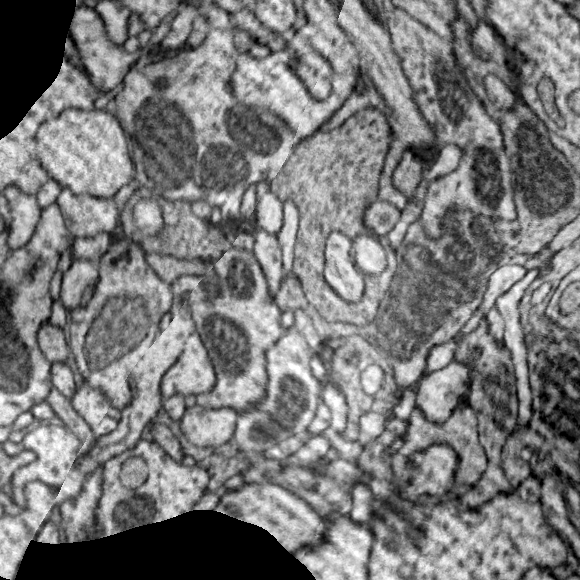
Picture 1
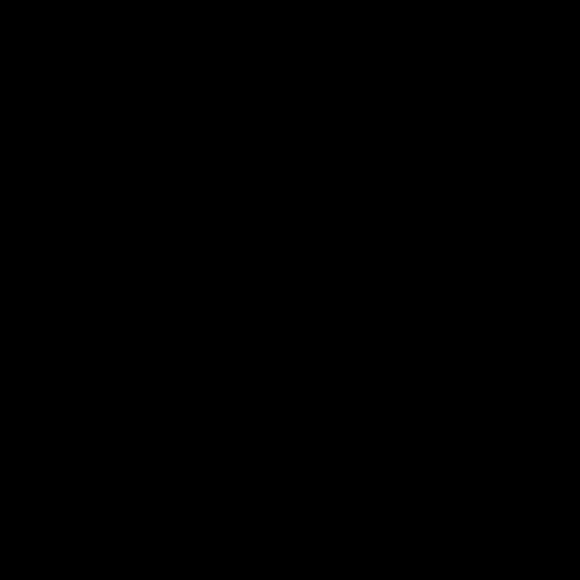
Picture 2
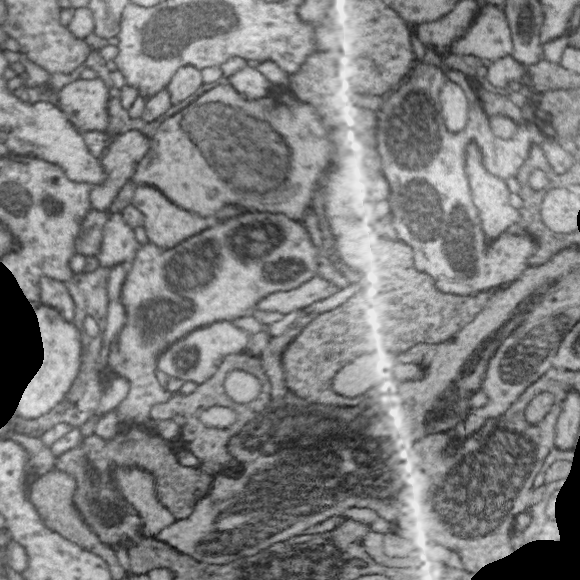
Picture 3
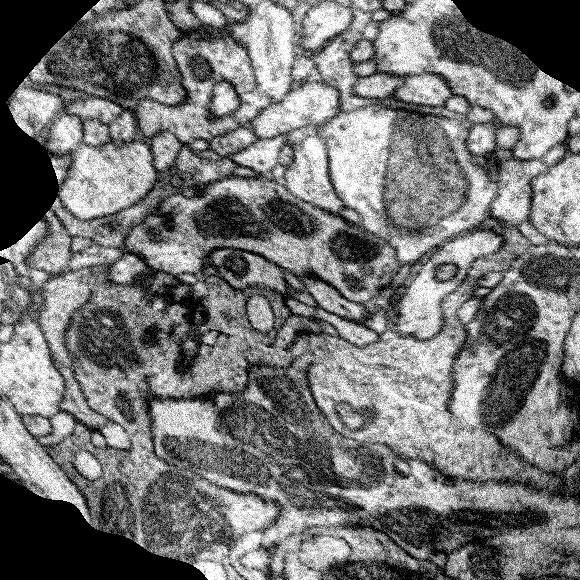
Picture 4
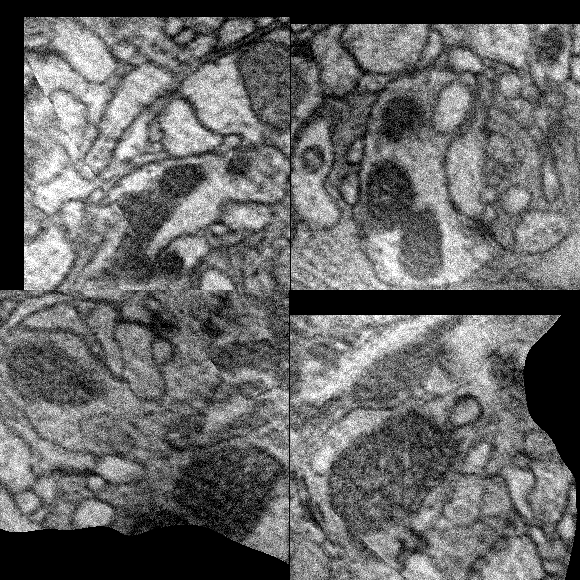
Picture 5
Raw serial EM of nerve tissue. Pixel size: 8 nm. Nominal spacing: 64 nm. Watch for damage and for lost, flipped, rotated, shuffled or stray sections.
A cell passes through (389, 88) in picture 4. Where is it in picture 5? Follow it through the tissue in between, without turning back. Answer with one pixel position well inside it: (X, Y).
(206, 43)

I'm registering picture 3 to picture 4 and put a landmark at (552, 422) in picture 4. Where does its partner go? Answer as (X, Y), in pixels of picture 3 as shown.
(511, 249)

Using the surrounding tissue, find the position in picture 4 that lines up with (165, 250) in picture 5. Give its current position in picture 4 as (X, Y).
(237, 256)

